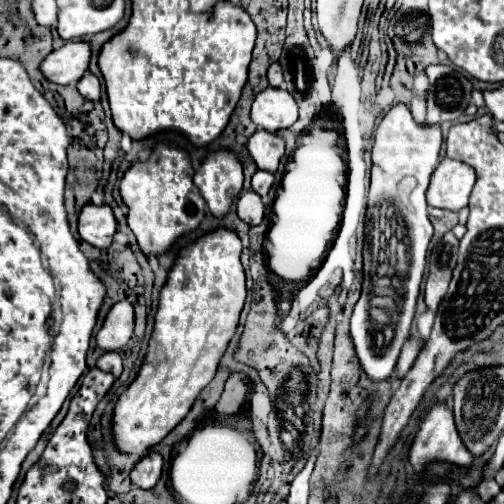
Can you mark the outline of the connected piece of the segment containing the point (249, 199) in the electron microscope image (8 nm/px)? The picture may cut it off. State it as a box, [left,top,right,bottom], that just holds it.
[238,192,264,226]

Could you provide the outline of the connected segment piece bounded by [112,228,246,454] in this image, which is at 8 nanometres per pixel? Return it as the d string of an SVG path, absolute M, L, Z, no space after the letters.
M224 228L206 234L200 240L180 250L178 260L168 274L168 282L160 292L160 306L156 312L156 324L150 336L144 364L136 380L122 392L114 408L112 430L116 446L122 452L144 454L152 444L158 444L188 414L196 396L214 378L218 362L224 356L226 346L236 332L238 316L246 300L246 286L244 286L246 278L244 278L244 268L240 264L240 252L242 252L240 238L236 236L236 232Z

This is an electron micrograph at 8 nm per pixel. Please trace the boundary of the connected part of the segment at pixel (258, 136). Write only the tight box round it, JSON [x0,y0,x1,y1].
[246,130,284,174]

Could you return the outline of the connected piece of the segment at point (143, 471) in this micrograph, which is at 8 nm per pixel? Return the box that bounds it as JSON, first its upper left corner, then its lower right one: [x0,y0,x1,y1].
[130,452,162,490]

